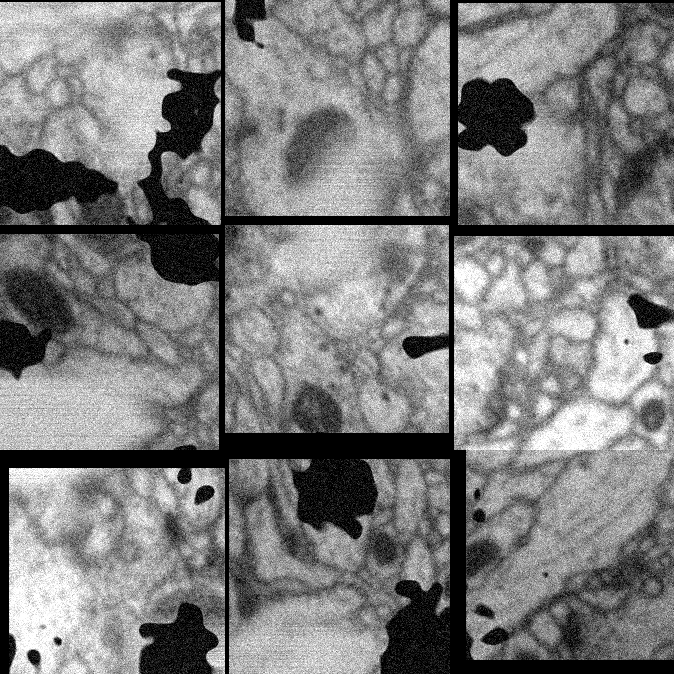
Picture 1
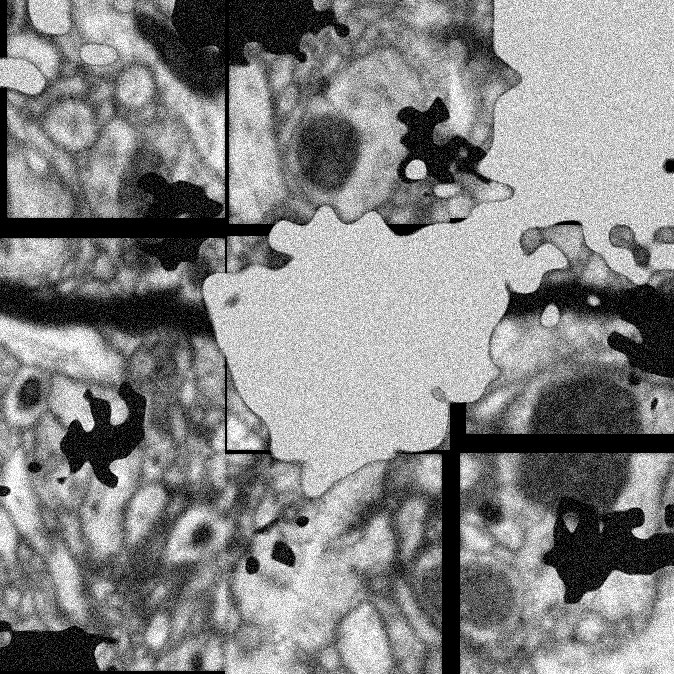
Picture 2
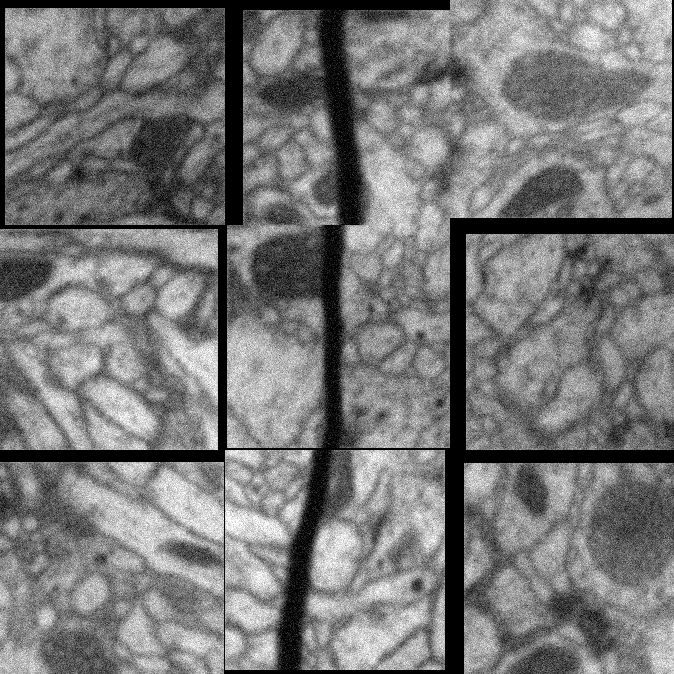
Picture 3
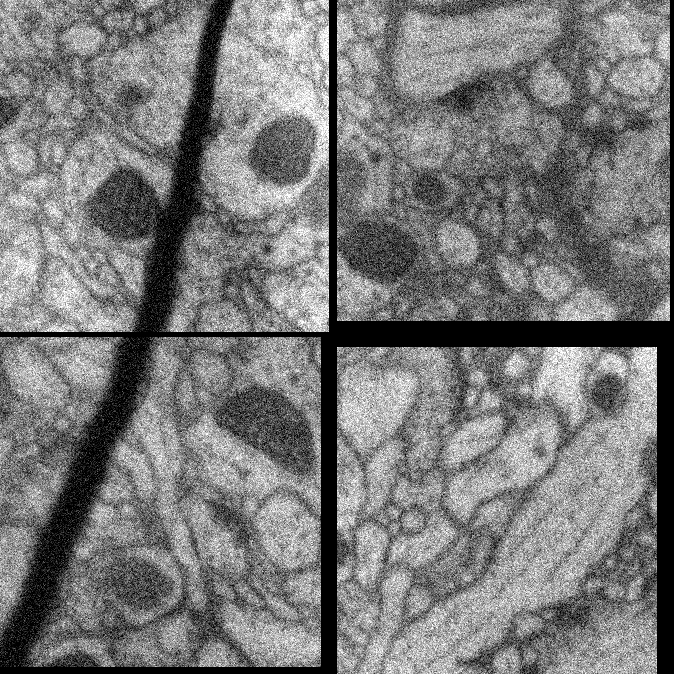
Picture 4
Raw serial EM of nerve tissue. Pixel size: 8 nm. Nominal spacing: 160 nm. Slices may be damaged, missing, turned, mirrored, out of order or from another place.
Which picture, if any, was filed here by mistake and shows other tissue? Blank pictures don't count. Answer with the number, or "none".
none

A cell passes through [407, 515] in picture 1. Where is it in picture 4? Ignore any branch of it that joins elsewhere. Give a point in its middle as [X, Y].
[383, 469]

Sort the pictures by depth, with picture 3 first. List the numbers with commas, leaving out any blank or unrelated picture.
3, 4, 1, 2

